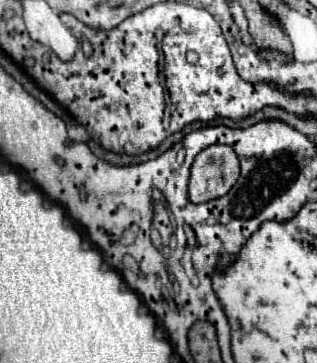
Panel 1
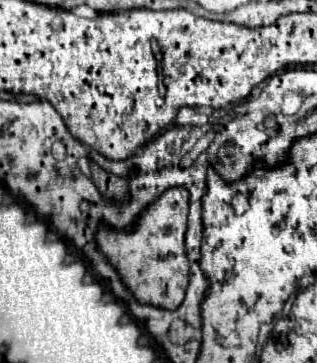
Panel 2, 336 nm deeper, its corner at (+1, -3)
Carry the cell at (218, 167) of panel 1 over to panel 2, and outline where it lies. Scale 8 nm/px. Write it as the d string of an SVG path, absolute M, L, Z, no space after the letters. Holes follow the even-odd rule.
M182 186L168 188L146 212L142 212L132 232L98 232L98 250L118 268L122 282L142 304L176 310L188 288L188 260L184 254L184 232L190 194Z

